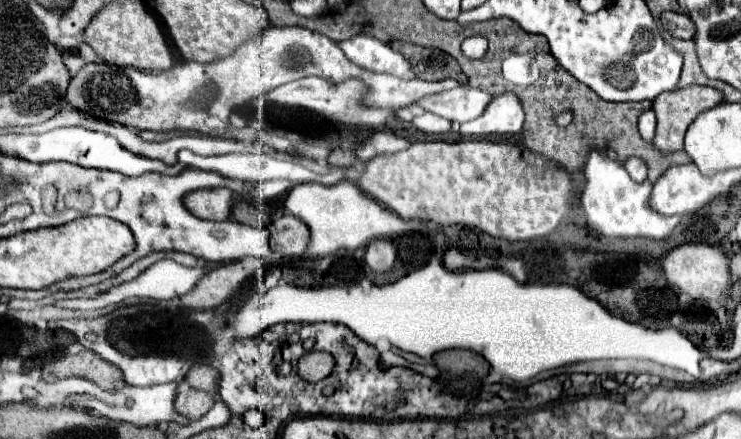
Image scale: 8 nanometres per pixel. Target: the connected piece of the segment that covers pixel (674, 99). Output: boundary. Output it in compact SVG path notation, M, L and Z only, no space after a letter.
M689 86L683 90L673 90L673 92L665 92L665 94L657 96L657 100L653 102L653 110L657 114L657 130L655 130L655 138L653 138L655 150L659 150L661 154L683 150L683 136L685 136L687 126L697 118L699 112L709 110L709 108L717 106L719 102L723 102L723 94L719 90L707 88L707 86Z

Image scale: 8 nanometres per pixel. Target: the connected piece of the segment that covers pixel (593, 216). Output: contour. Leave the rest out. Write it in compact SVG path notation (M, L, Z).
M593 150L585 164L585 190L581 196L581 206L587 216L587 226L591 230L597 230L601 236L609 238L633 238L633 236L645 236L653 240L667 238L673 228L679 224L679 216L661 216L649 206L649 194L651 194L651 182L633 182L627 174L627 170L611 160L605 150Z

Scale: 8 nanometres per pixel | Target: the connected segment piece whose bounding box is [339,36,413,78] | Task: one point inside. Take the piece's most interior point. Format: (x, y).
(368, 53)

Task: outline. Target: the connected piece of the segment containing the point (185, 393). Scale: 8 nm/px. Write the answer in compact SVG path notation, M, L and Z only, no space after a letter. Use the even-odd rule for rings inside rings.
M185 380L179 382L177 396L175 396L175 410L181 416L185 416L189 420L197 420L205 412L209 412L209 406L213 406L213 402L215 402L213 394L205 394L201 390L193 390Z

